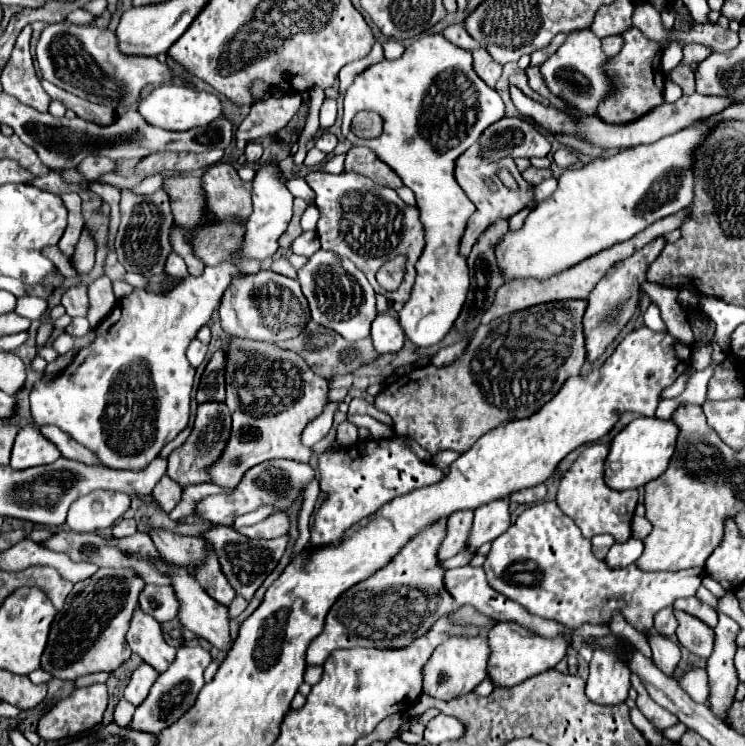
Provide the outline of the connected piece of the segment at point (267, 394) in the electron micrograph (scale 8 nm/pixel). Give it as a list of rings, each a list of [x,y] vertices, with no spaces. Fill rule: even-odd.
[[[243,338],[229,340],[227,356],[229,356],[229,362],[225,370],[225,378],[227,378],[227,402],[225,404],[229,410],[233,410],[231,412],[233,426],[231,426],[231,436],[221,458],[217,458],[213,466],[209,466],[207,474],[211,478],[211,484],[231,490],[239,484],[243,474],[259,462],[273,460],[273,458],[291,458],[297,462],[309,462],[313,458],[313,450],[301,444],[301,432],[329,404],[329,398],[327,398],[329,384],[325,378],[317,376],[305,364],[305,360],[299,358],[295,352],[275,348],[267,342],[255,342],[255,340],[243,340]]]

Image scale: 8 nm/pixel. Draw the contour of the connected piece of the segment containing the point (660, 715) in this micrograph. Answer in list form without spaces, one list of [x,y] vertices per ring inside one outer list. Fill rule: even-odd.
[[[637,674],[631,676],[631,684],[633,688],[639,692],[639,698],[637,698],[637,708],[643,712],[643,716],[655,724],[659,730],[665,730],[673,724],[677,724],[677,718],[673,714],[669,714],[665,708],[661,708],[657,702],[653,702],[653,698],[649,698],[643,682],[637,678]]]

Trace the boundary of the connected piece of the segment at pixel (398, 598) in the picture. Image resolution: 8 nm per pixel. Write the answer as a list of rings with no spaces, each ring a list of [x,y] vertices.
[[[445,520],[423,530],[385,568],[341,594],[327,614],[325,630],[307,648],[307,664],[323,664],[337,648],[403,648],[423,636],[437,618],[449,614],[453,598],[443,588],[445,570],[437,560],[443,536]]]

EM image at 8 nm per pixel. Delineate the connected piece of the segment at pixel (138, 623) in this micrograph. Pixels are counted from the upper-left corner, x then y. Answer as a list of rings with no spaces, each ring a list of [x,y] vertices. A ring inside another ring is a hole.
[[[141,606],[135,608],[129,622],[127,642],[131,650],[139,654],[147,664],[151,664],[157,672],[163,672],[171,664],[171,658],[175,658],[175,648],[169,646],[161,634],[161,624],[155,618],[149,618]]]

